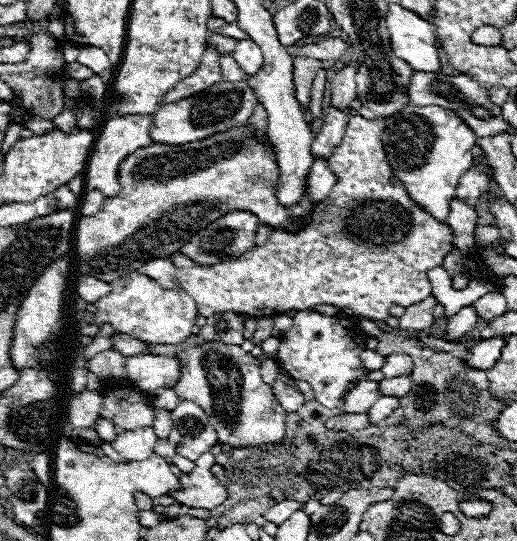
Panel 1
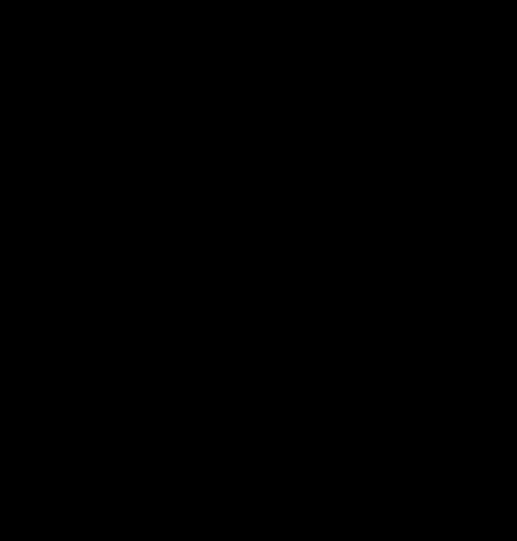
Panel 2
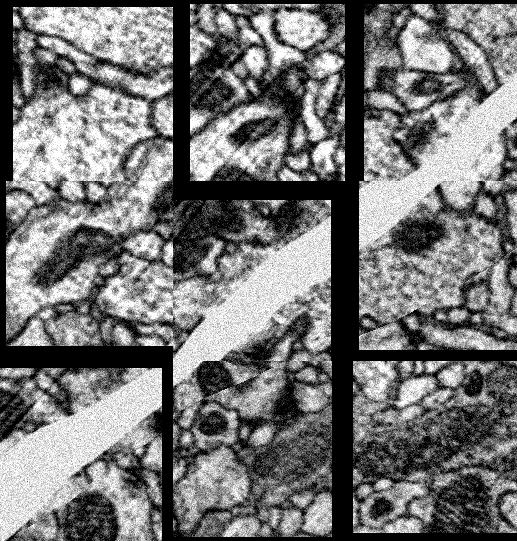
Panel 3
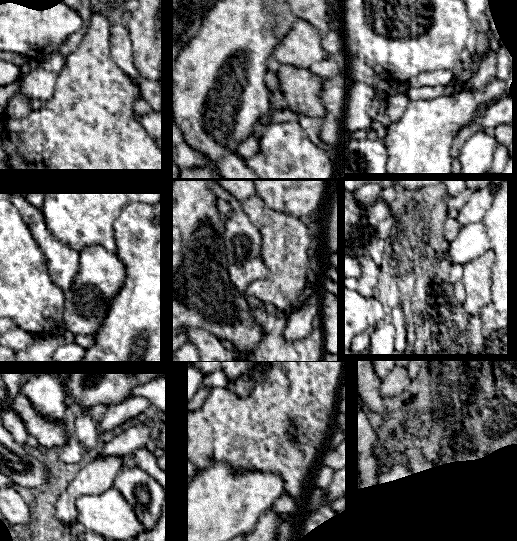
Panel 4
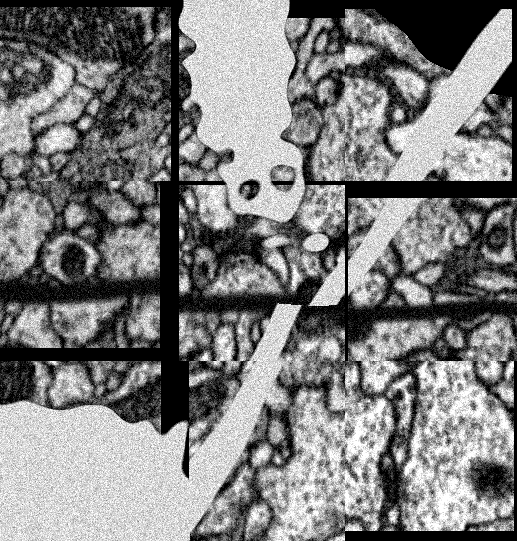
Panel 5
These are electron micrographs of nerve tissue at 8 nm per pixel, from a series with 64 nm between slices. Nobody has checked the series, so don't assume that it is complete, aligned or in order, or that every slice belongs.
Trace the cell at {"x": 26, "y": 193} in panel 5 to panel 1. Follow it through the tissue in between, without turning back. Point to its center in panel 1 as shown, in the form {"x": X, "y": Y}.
{"x": 203, "y": 491}

